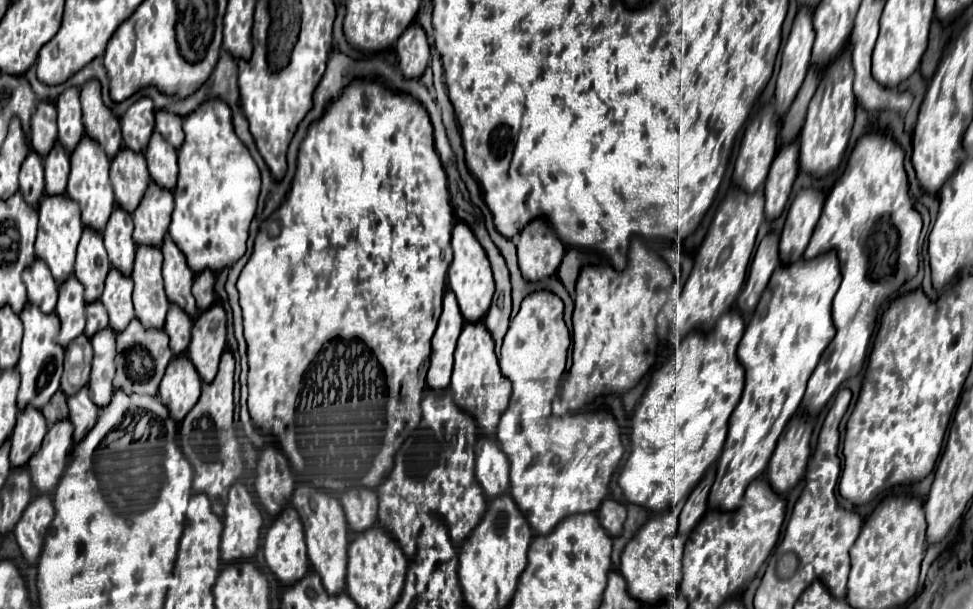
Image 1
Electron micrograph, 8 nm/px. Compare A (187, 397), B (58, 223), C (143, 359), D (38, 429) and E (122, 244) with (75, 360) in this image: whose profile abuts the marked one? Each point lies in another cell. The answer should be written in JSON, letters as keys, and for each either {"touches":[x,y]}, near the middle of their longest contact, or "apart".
{"A":"apart","B":"apart","C":"apart","D":"apart","E":"apart"}

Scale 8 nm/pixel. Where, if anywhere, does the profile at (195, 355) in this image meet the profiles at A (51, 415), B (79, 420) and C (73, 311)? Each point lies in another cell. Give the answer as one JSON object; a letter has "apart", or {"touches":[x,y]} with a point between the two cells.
{"A":"apart","B":"apart","C":"apart"}

